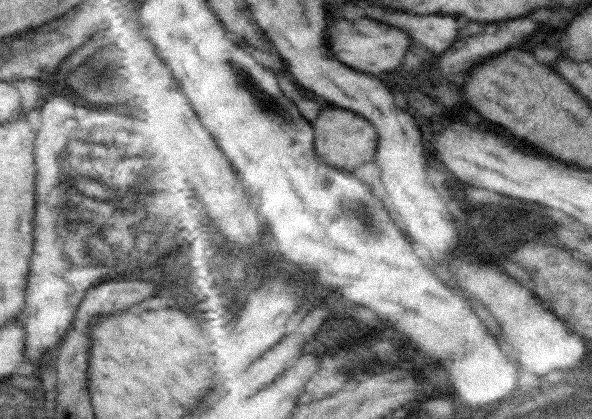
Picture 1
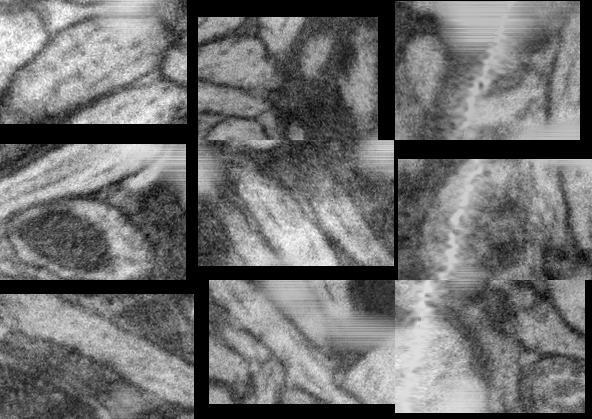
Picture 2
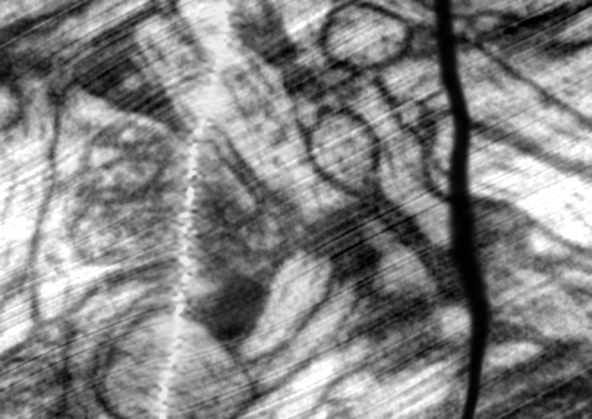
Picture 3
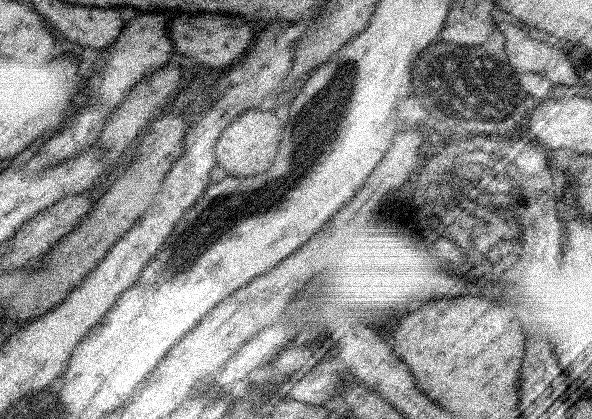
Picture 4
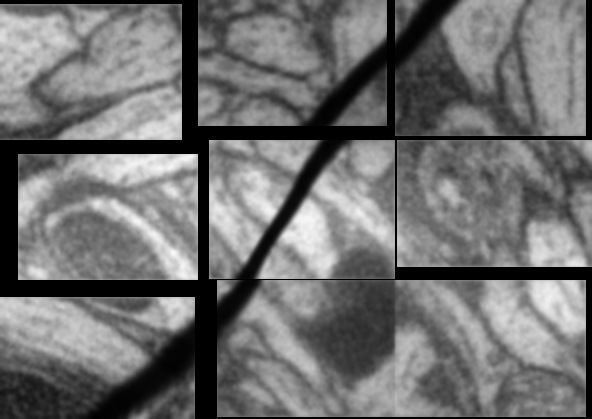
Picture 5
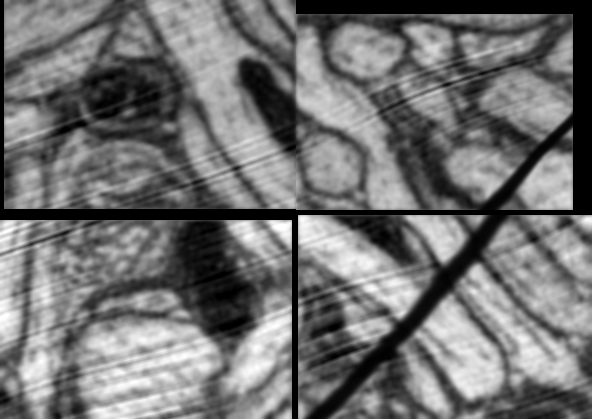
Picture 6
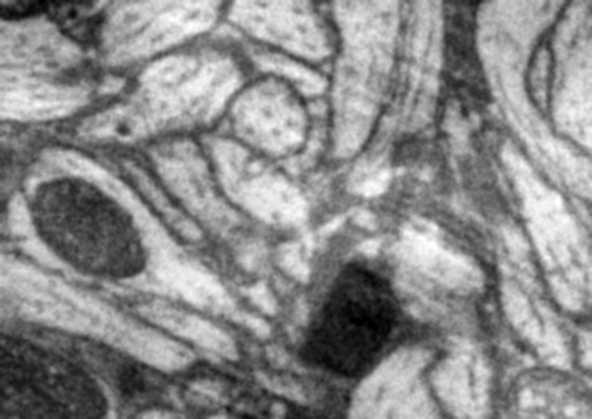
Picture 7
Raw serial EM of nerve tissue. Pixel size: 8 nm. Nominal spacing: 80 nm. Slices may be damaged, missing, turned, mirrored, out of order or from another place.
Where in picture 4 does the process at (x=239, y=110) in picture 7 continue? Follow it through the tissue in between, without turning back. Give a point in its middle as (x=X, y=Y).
(x=248, y=147)

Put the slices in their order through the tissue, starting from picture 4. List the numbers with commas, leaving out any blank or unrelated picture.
4, 6, 1, 3, 2, 5, 7

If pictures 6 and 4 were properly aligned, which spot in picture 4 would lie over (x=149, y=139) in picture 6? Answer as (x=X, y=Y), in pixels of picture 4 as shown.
(x=457, y=132)

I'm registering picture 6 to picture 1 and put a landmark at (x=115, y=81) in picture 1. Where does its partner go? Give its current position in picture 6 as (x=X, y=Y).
(x=131, y=101)

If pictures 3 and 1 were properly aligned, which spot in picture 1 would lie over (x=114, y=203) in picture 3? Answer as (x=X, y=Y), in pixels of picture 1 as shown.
(x=99, y=198)

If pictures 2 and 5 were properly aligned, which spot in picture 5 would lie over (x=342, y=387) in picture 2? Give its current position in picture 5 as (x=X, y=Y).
(x=349, y=396)

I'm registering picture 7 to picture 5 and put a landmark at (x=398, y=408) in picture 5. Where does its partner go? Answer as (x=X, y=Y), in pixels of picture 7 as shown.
(x=416, y=402)

